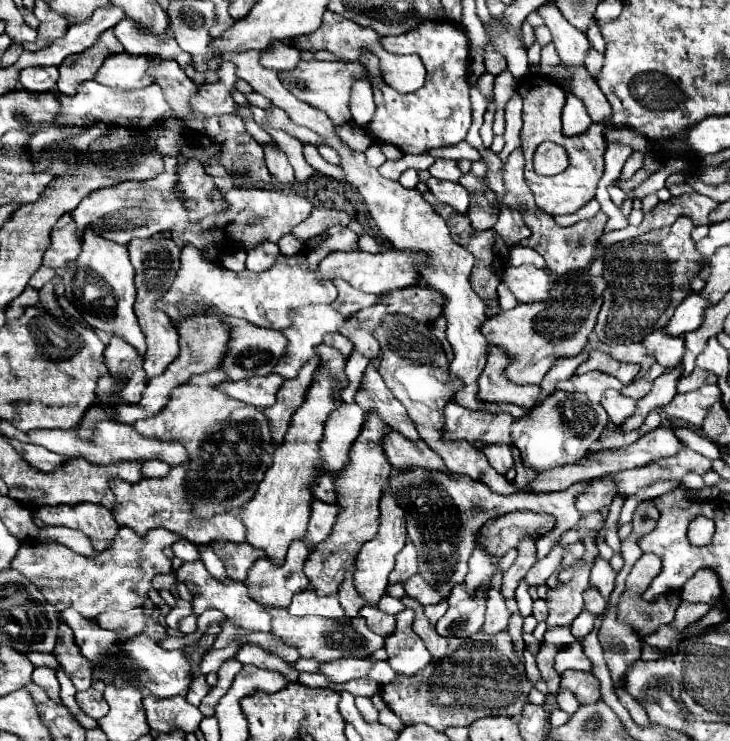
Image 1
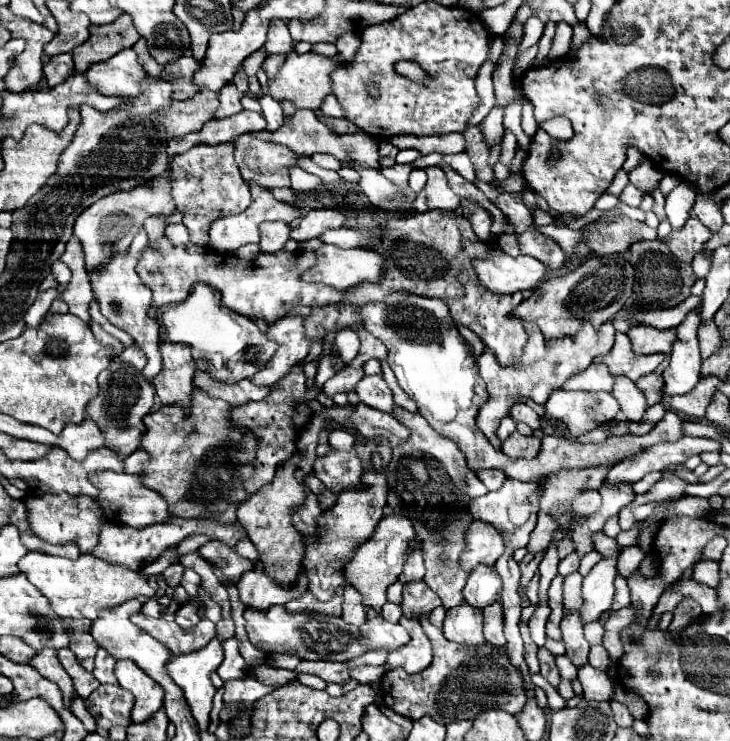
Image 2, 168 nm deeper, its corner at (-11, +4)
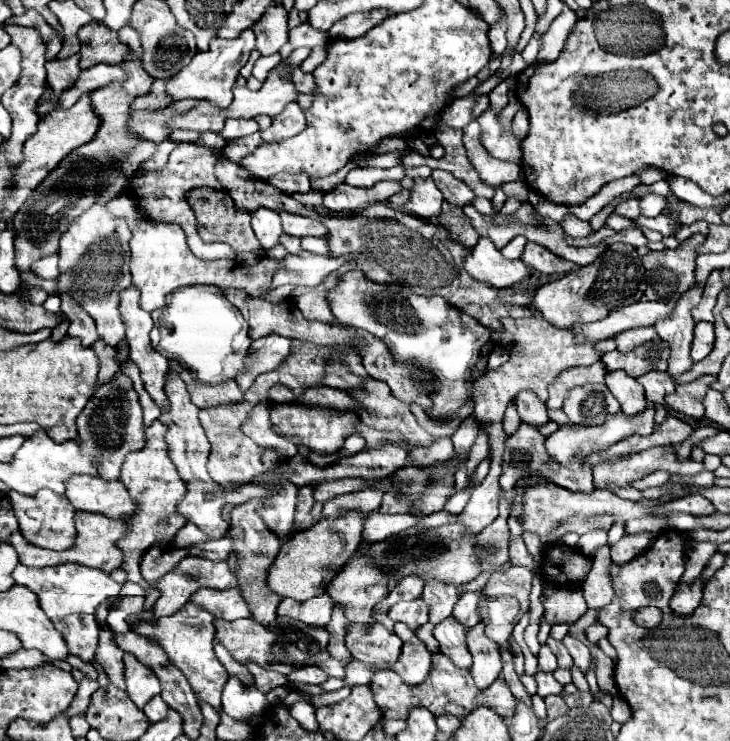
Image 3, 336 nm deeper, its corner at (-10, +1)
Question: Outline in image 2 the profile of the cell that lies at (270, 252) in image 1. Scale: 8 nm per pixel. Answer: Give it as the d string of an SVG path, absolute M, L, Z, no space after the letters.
M265 221L263 225L259 225L261 251L263 253L281 251L285 247L285 243L289 241L289 231L291 231L291 227L283 221Z

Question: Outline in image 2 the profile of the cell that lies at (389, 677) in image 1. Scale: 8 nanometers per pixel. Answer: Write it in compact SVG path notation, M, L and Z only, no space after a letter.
M355 667L351 669L351 679L355 679L357 683L377 683L381 681L383 673L387 671L387 667Z

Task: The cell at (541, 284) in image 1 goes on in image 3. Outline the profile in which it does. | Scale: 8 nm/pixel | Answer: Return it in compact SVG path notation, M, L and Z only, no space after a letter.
M480 238L472 252L464 258L464 270L476 280L492 288L510 288L530 276L530 268L522 260L508 260L488 240Z

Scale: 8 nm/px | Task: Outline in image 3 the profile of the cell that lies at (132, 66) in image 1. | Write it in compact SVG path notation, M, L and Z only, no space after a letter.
M96 64L94 68L88 68L88 70L82 70L78 80L66 90L62 92L60 100L62 100L62 106L72 106L76 104L76 100L84 94L88 94L90 90L98 90L106 84L112 84L112 82L124 82L126 80L126 70L118 64Z

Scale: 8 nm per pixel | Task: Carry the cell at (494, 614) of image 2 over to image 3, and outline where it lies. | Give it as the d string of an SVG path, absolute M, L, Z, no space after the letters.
M482 620L468 628L468 648L474 660L470 672L478 688L488 688L500 676L502 661L500 649L486 636L486 624Z

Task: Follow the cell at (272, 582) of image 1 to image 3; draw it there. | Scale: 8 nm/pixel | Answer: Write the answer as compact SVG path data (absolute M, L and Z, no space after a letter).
M200 588L190 596L192 602L212 612L216 618L222 620L238 620L238 618L252 618L252 612L242 598L240 588L228 588L228 590L212 590L212 588Z

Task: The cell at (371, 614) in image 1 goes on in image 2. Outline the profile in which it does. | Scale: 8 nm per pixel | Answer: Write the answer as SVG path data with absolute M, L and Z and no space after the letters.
M367 609L367 621L363 623L363 627L359 627L359 633L361 633L359 645L363 645L365 651L371 649L393 651L409 641L407 631L399 623L393 625L385 621L381 613L377 613L375 609Z

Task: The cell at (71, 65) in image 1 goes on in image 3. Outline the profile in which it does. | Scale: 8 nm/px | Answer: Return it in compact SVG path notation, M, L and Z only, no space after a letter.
M90 22L80 32L80 68L92 68L94 64L120 64L126 54L128 46L120 42L118 32L106 28L102 22Z

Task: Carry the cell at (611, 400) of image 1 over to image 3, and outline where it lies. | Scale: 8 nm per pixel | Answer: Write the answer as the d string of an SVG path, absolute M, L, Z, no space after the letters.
M622 370L606 374L606 386L616 396L616 400L622 406L622 412L626 416L636 416L638 412L642 412L648 406L646 398L644 398L644 388L638 384L636 378L628 376Z

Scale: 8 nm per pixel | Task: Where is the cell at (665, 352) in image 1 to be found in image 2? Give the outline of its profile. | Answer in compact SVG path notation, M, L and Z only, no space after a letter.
M635 325L627 331L627 337L637 355L645 355L645 353L665 353L667 355L675 341L675 331L673 329L659 331L647 325Z

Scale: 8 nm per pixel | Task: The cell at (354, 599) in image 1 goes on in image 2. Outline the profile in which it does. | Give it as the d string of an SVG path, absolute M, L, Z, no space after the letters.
M345 587L345 593L343 593L343 615L341 619L347 623L347 625L363 625L365 621L365 615L367 615L367 607L361 605L361 595L353 589L353 587Z

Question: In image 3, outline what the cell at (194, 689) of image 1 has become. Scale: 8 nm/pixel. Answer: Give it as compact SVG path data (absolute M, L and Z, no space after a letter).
M188 602L180 612L176 612L174 616L158 618L158 620L144 620L140 618L138 624L130 624L130 630L138 635L146 636L154 642L158 642L166 654L170 656L170 660L174 662L174 666L178 666L182 670L182 674L188 678L192 690L198 694L198 698L206 700L208 704L214 706L214 710L220 710L220 694L222 694L222 684L226 682L226 668L218 662L214 650L212 650L212 638L214 638L214 616L196 606L194 602Z

